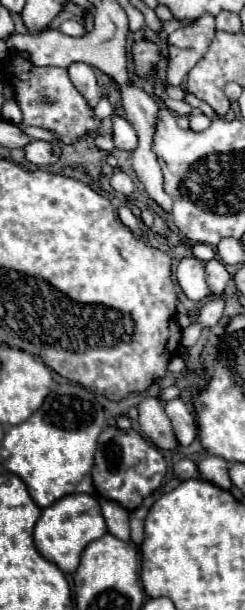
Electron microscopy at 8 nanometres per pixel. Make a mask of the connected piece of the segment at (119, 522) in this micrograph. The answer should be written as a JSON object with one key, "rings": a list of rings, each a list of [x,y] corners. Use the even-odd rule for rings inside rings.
{"rings":[[[99,499],[101,509],[103,509],[103,517],[107,521],[107,529],[123,539],[129,541],[129,511],[123,509],[119,503],[115,501],[107,501],[107,499]]]}

